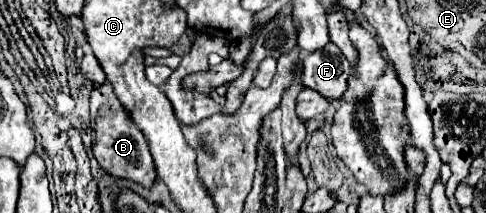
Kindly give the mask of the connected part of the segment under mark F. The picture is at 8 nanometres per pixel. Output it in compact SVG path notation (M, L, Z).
M330 43L324 49L318 49L304 57L302 61L302 85L314 89L326 99L340 99L346 91L350 79L350 63L340 53L340 49Z

